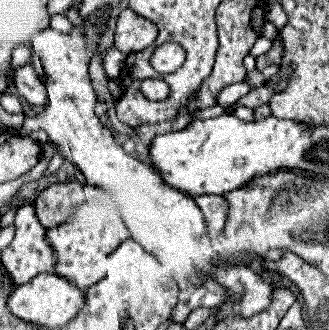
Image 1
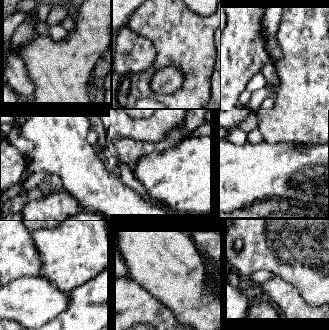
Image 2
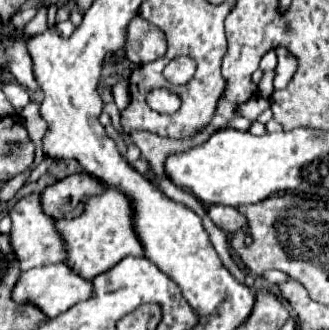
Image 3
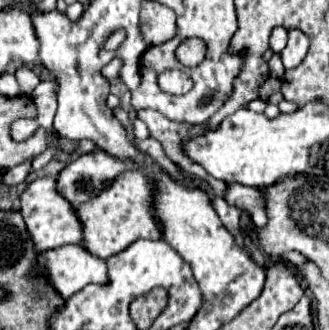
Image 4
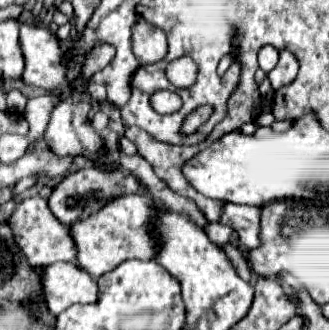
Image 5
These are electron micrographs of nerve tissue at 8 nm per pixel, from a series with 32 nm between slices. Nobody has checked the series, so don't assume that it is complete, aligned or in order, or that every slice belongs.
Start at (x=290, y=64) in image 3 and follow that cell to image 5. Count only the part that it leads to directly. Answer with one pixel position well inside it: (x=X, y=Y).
(x=286, y=72)

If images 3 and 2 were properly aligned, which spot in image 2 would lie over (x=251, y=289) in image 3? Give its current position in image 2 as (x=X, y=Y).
(x=243, y=290)

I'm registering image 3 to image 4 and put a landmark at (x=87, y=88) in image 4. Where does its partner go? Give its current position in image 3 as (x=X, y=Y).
(x=77, y=107)

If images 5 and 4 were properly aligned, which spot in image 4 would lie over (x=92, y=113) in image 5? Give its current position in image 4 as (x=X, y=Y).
(x=102, y=94)

